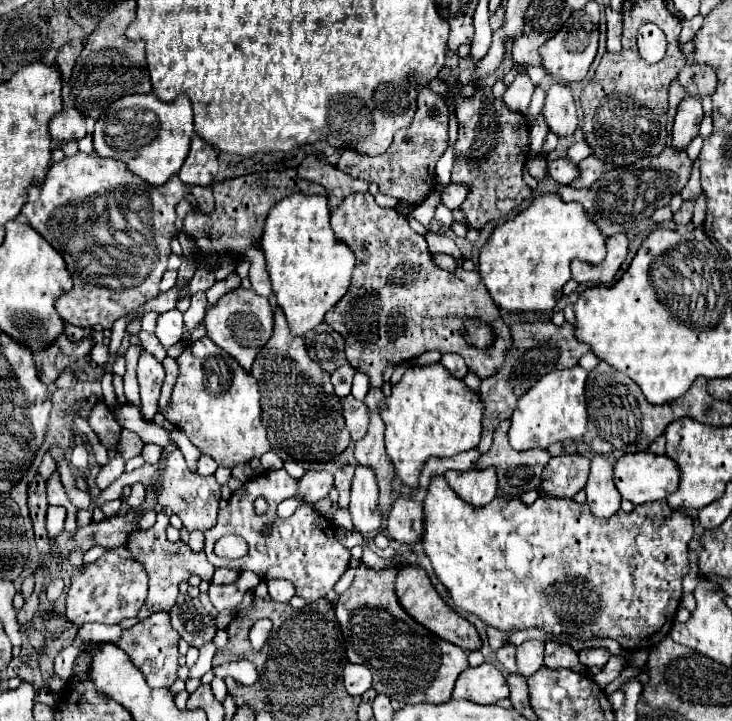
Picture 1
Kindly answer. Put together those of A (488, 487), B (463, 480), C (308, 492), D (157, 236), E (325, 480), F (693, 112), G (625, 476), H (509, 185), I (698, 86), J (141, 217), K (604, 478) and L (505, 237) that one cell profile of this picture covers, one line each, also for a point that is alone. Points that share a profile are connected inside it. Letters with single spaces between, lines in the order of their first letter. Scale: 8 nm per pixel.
A B
C E
D J
F
G
H
I
K
L

